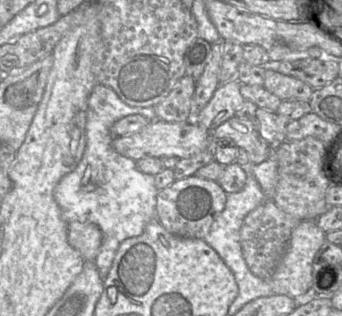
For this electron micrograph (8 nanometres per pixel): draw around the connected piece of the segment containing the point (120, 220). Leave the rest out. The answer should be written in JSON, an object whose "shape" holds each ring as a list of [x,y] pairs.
{"shape":[[[95,85],[88,98],[84,154],[75,170],[65,175],[53,192],[67,223],[89,222],[100,228],[102,244],[94,262],[103,280],[110,271],[120,243],[141,235],[146,225],[156,218],[158,190],[154,176],[139,171],[134,160],[120,155],[112,147],[111,126],[129,115],[141,115],[149,121],[157,119],[153,107],[129,106],[110,87]]]}

